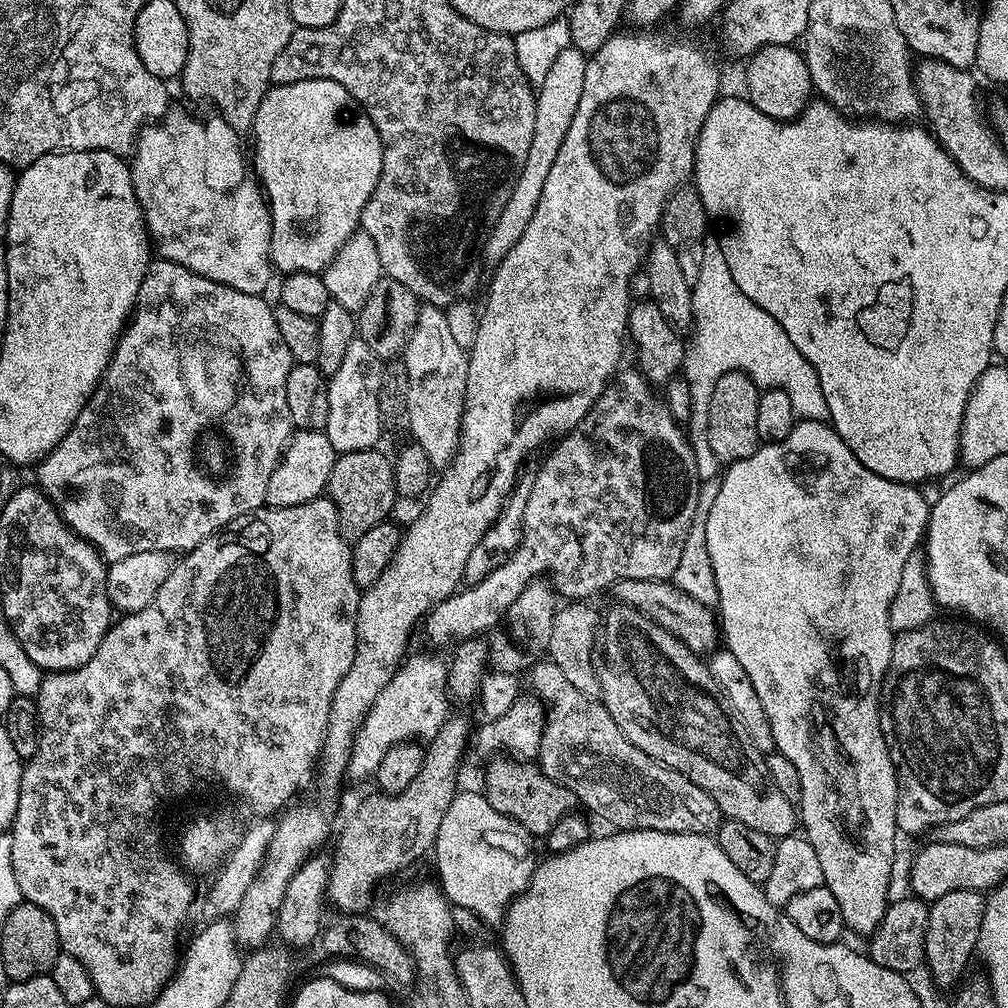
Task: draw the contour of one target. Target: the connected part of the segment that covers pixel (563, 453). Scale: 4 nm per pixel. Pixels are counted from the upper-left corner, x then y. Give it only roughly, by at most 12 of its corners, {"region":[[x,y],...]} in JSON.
{"region":[[617,371],[555,445],[520,544],[434,606],[491,633],[531,580],[584,602],[671,581],[701,481],[685,429]]}

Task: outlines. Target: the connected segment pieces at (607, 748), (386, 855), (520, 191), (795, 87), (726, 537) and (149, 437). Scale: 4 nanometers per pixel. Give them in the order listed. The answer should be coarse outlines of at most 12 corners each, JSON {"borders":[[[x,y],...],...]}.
{"borders":[[[551,660],[538,766],[616,830],[708,834],[720,807]],[[449,715],[396,796],[340,832],[326,900],[367,913],[379,880],[435,849],[474,724]],[[570,46],[537,85],[534,136],[484,239],[494,268],[533,218],[582,98],[587,55]],[[767,45],[747,57],[748,103],[792,120],[814,96],[803,51]],[[831,423],[723,469],[722,644],[798,770],[849,933],[882,922],[890,604],[915,484]],[[153,259],[35,483],[105,561],[266,504],[273,305]]]}

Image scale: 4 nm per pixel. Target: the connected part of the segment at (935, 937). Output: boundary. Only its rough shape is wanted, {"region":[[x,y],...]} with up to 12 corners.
{"region":[[985,893],[931,901],[924,964],[938,987],[961,983],[980,943]]}

